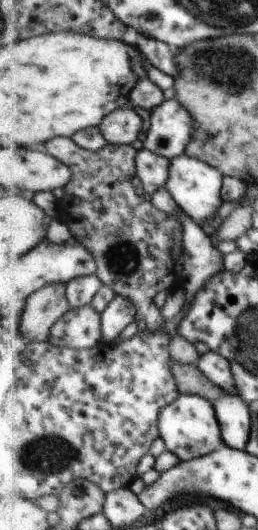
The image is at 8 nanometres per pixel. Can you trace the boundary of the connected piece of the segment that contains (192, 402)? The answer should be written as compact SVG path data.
M182 393L181 398L172 406L164 408L160 418L160 431L167 449L186 462L215 453L225 443L215 404L199 395Z

